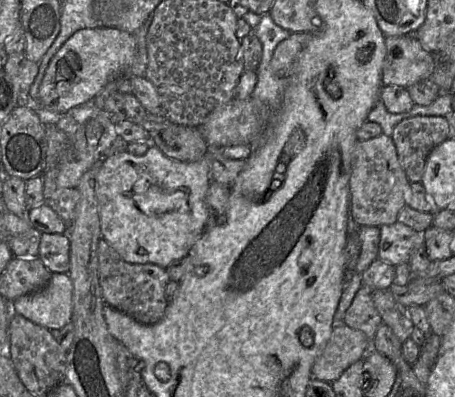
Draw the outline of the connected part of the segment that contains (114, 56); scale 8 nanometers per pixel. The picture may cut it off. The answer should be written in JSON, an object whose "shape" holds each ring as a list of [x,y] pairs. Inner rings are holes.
{"shape":[[[114,27],[78,30],[51,59],[38,90],[37,104],[56,113],[91,104],[109,82],[125,75],[136,55],[137,42],[132,33]]]}

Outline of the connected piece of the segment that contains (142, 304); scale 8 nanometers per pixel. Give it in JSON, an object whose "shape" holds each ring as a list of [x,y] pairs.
{"shape":[[[102,238],[97,246],[97,267],[99,285],[107,306],[147,326],[163,318],[168,307],[165,290],[170,277],[167,269],[154,264],[128,263]]]}

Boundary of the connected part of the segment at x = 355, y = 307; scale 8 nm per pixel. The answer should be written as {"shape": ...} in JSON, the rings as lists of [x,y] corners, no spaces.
{"shape":[[[363,285],[359,288],[350,307],[345,313],[343,323],[363,332],[372,342],[382,323],[382,318],[375,308],[371,298],[371,291]]]}

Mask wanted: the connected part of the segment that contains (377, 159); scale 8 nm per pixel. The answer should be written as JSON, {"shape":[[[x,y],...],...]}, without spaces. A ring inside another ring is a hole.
{"shape":[[[384,133],[377,137],[358,140],[352,152],[352,172],[350,177],[351,215],[361,226],[383,226],[397,221],[399,212],[407,205],[407,194],[410,181],[401,166],[397,150],[391,136]]]}

